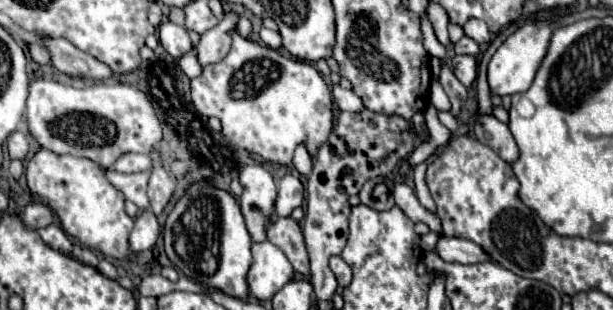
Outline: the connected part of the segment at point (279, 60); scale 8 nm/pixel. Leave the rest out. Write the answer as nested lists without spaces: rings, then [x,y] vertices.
[[[233,35],[233,47],[227,57],[215,65],[207,65],[201,77],[191,81],[191,97],[195,109],[205,117],[217,117],[223,125],[223,137],[229,147],[245,149],[261,155],[265,161],[285,167],[293,165],[293,153],[297,145],[307,145],[311,159],[317,157],[319,147],[327,141],[333,129],[333,99],[321,73],[307,61],[299,61],[279,51]]]

